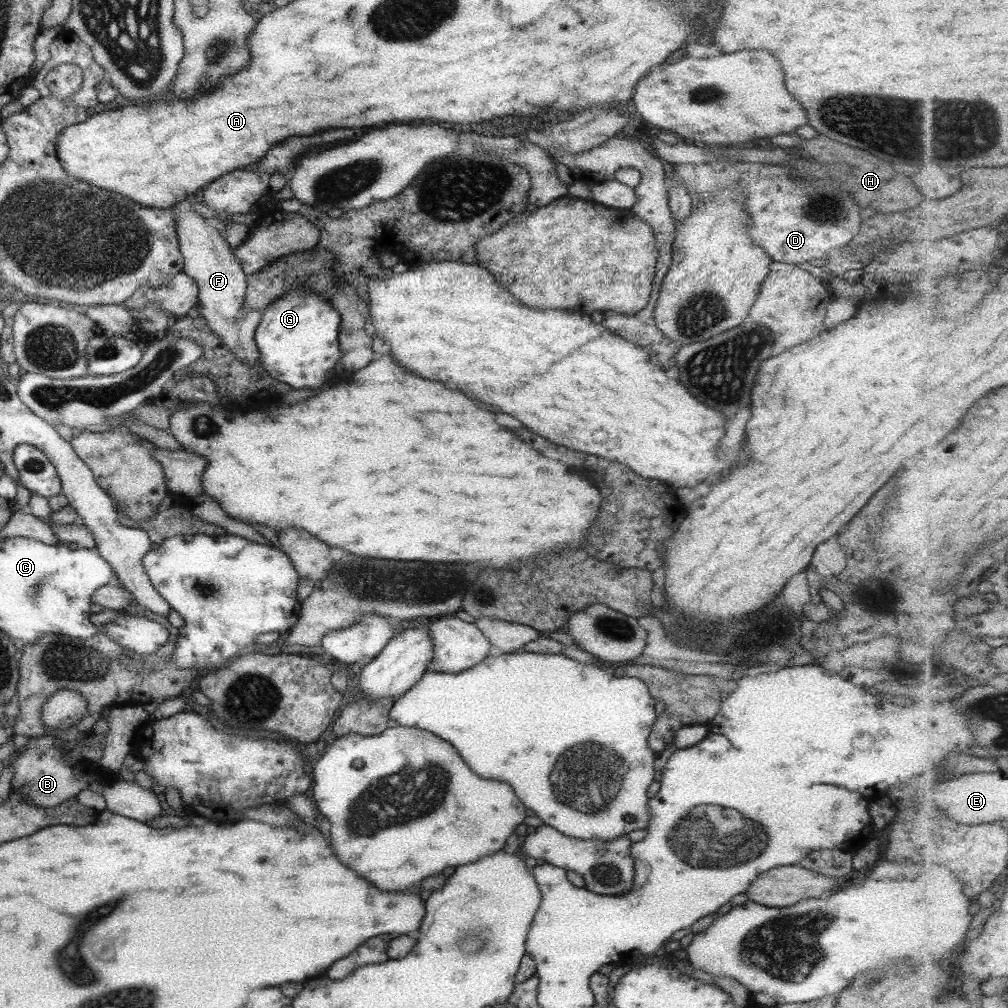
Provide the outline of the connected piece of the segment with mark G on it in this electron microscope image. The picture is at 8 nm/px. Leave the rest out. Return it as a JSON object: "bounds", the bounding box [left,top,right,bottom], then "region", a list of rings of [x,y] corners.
{"bounds":[254,289,340,388],"region":[[[291,289],[259,311],[261,320],[255,329],[254,340],[260,353],[260,368],[267,375],[273,380],[289,384],[291,388],[320,388],[329,378],[333,378],[333,367],[340,358],[338,350],[340,322],[337,311],[329,305],[324,295],[305,289]]]}

